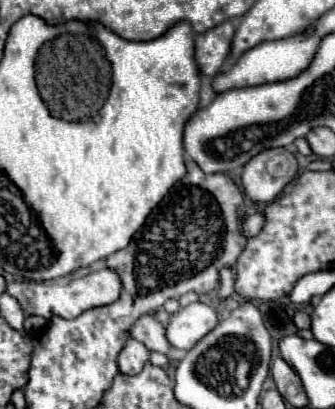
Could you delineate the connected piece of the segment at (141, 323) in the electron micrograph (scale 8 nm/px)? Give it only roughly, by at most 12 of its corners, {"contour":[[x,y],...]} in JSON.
{"contour":[[142,316],[130,336],[148,350],[166,354],[170,342],[164,324],[154,316]]}

